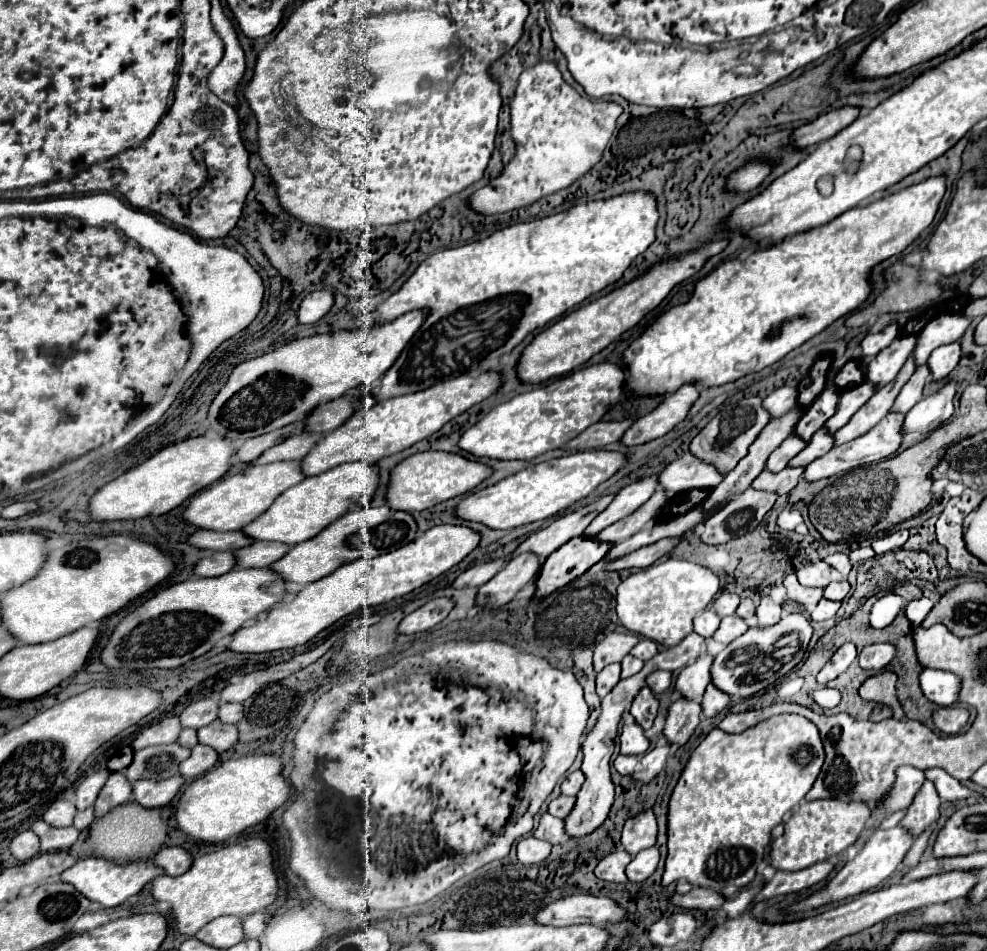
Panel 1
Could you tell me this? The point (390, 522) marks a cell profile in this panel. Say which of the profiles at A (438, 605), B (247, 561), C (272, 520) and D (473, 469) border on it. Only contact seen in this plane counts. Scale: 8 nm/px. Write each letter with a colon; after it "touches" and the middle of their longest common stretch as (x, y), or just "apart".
A: apart
B: touches (280, 558)
C: touches (320, 530)
D: touches (395, 509)

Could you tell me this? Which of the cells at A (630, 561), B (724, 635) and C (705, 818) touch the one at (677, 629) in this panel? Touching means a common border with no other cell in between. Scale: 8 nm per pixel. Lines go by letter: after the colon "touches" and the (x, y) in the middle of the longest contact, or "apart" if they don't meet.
A: touches (646, 567)
B: apart
C: apart

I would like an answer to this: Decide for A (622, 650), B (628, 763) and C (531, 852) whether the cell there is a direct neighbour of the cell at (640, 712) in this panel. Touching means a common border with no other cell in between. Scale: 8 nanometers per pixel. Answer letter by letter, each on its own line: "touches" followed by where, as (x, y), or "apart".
A: apart
B: apart
C: apart

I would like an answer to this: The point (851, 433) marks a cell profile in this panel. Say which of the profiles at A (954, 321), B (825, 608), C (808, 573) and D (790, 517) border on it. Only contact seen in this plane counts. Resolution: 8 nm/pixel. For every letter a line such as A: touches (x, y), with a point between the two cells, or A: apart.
A: touches (914, 359)
B: apart
C: apart
D: apart

